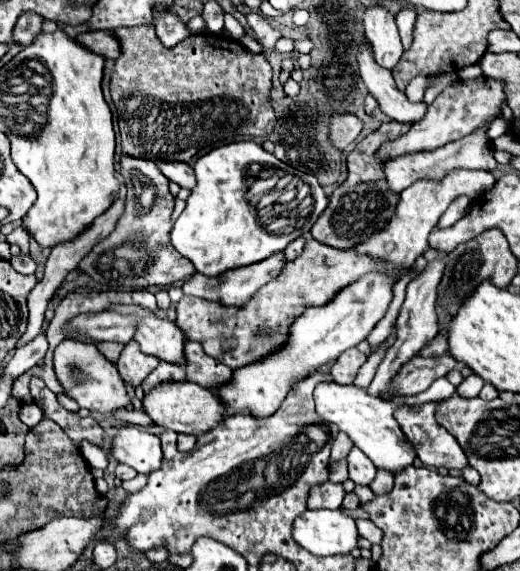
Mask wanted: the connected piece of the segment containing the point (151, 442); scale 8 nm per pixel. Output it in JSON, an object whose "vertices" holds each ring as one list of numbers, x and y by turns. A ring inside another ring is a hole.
{"vertices":[[125,425,117,429,111,443,111,455,137,473,153,473,161,467,163,455,157,435,147,435,147,431,137,425]]}

